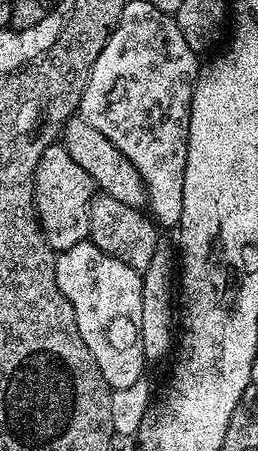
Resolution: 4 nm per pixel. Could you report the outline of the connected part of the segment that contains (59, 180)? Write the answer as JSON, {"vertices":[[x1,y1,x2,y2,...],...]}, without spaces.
{"vertices":[[62,142,51,143,49,149,41,153,41,161,35,170,35,213,52,251,68,251,88,238,91,199,96,194,97,188,89,173,73,161,69,149,63,147]]}

